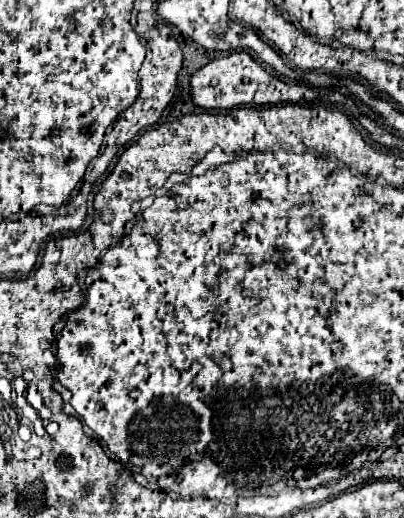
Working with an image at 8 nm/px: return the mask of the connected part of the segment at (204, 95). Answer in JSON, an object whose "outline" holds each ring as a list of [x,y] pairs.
{"outline":[[[233,52],[225,58],[217,58],[197,70],[191,78],[193,102],[201,108],[231,110],[243,105],[275,105],[279,102],[311,102],[317,98],[317,92],[305,86],[285,84],[277,76],[263,70],[247,52]]]}

